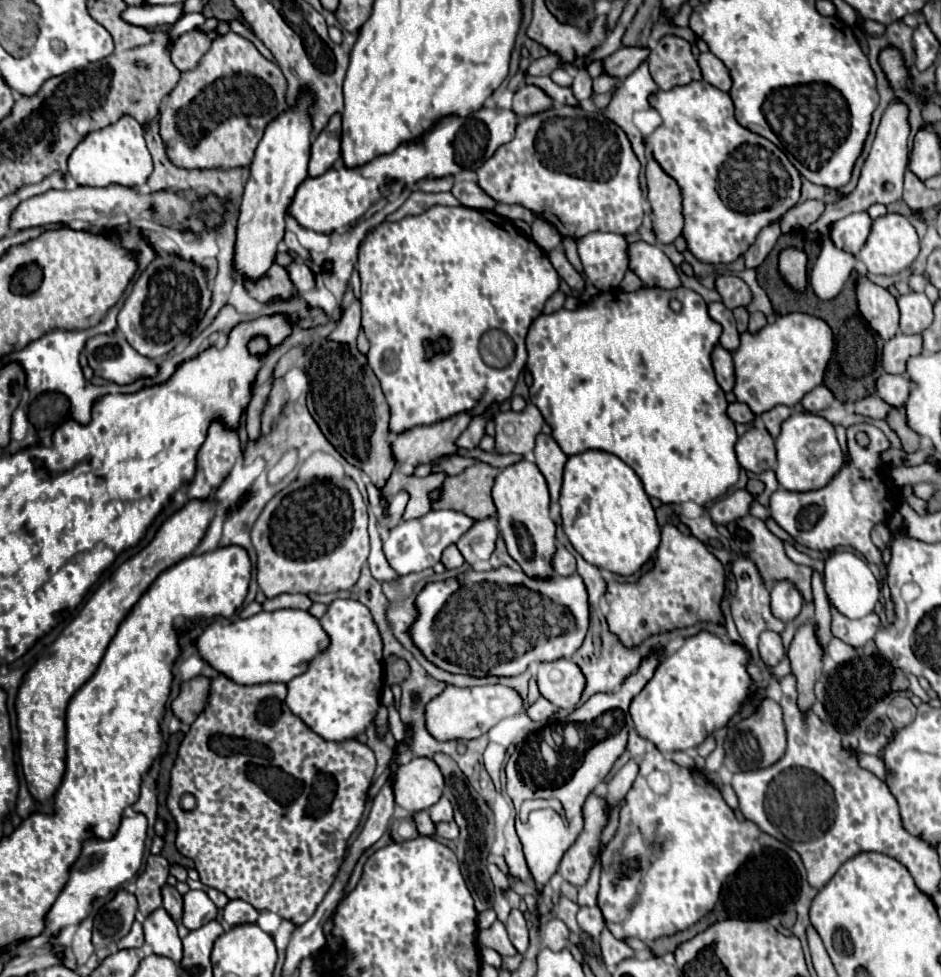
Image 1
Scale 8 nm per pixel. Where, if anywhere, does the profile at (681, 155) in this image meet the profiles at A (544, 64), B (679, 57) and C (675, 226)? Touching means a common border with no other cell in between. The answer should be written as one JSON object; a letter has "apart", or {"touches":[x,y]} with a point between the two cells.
{"A":"apart","B":{"touches":[681,85]},"C":{"touches":[676,183]}}

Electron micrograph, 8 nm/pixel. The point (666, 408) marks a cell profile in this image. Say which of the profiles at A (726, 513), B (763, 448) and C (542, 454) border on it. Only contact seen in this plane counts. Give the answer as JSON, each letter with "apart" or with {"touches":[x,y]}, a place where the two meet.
{"A":{"touches":[720,496]},"B":{"touches":[735,452]},"C":{"touches":[558,446]}}

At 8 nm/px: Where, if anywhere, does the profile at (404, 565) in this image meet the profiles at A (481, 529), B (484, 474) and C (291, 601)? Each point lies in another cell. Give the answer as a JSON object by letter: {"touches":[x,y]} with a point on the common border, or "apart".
{"A":{"touches":[465,531]},"B":{"touches":[457,510]},"C":"apart"}

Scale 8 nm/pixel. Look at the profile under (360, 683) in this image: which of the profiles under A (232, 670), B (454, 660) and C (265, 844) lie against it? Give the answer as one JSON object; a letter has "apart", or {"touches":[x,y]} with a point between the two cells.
{"A":{"touches":[317,653]},"B":"apart","C":{"touches":[308,725]}}

